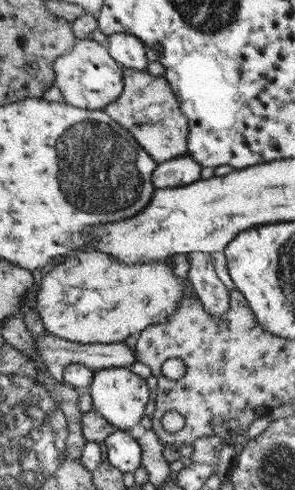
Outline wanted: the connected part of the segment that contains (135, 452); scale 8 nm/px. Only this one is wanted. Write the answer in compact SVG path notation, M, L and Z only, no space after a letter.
M115 430L109 437L104 439L106 459L124 472L134 472L141 465L141 449L136 440L128 432Z

